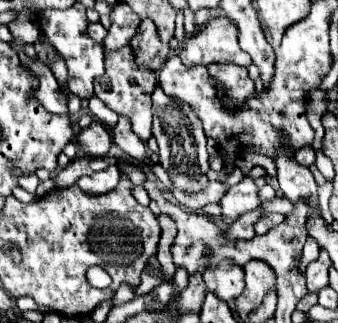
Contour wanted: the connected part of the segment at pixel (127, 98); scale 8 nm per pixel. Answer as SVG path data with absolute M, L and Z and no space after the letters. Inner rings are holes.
M124 46L112 54L106 54L106 72L94 80L94 96L98 96L110 110L124 114L132 122L132 130L148 140L152 136L152 102L150 96L156 88L156 76L150 70L138 68L132 62L130 46Z

